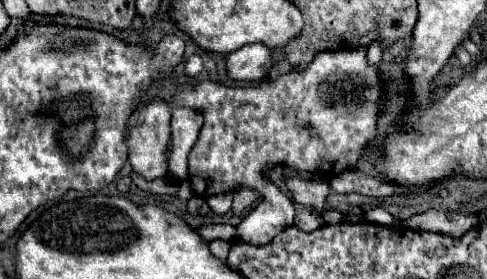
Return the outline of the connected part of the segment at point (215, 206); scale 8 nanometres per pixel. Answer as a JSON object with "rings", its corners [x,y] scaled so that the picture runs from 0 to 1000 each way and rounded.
{"rings":[[[452,692],[452,699],[439,699],[439,706],[427,713],[427,735],[431,735],[431,749],[435,749],[439,763],[460,771],[460,763],[468,763],[472,742],[476,742],[476,692]]]}

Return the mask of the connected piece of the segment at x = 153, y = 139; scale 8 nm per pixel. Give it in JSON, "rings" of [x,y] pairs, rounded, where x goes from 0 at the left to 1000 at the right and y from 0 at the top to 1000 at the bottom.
{"rings":[[[316,355],[279,405],[279,448],[271,455],[267,498],[263,498],[267,584],[271,584],[271,606],[300,642],[324,642],[329,627],[345,620],[341,520],[349,505],[349,427],[353,427],[353,398],[337,355]]]}

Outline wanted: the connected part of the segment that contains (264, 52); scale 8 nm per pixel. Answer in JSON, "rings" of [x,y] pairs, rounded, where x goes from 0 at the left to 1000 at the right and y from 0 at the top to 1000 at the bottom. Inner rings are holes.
{"rings":[[[505,161],[464,211],[464,262],[476,290],[534,290],[554,247],[554,183],[542,161]]]}

